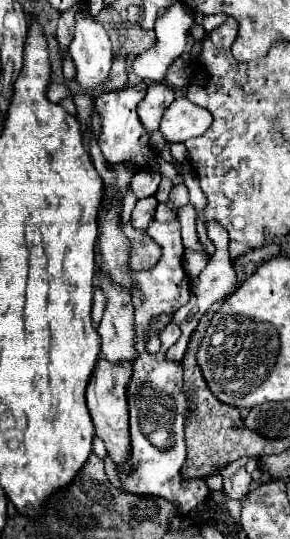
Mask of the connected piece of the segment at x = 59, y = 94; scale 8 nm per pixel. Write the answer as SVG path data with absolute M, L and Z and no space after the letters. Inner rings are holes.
M53 83L53 85L49 87L49 93L47 93L47 95L49 95L49 101L59 103L65 95L69 95L69 89L65 87L65 83L61 83L61 85L59 85L59 83Z

